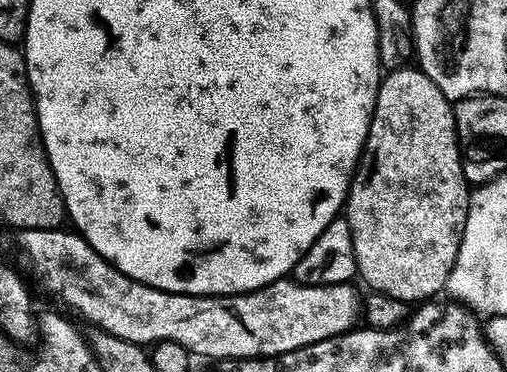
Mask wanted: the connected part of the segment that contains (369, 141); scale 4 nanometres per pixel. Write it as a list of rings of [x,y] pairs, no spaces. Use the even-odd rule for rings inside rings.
[[[405,67],[385,72],[378,87],[378,99],[374,115],[370,119],[370,131],[366,135],[364,150],[360,152],[360,163],[356,166],[356,173],[352,177],[352,186],[348,188],[346,202],[346,220],[354,239],[354,259],[359,280],[364,280],[369,285],[367,287],[369,290],[385,293],[405,303],[423,303],[443,294],[451,268],[458,258],[459,245],[462,243],[469,196],[470,186],[460,158],[460,140],[456,134],[456,110],[453,102],[449,101],[446,95],[442,95],[442,91],[438,91],[435,83],[419,67]]]

